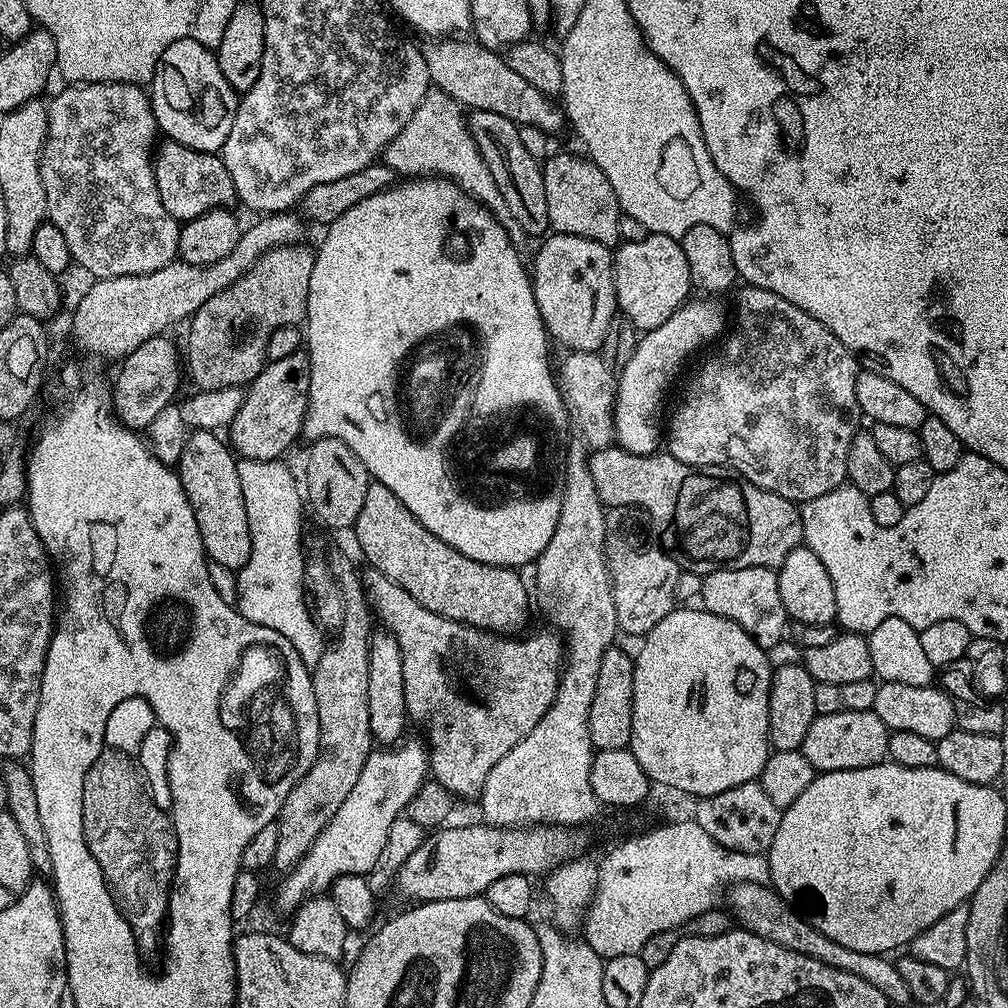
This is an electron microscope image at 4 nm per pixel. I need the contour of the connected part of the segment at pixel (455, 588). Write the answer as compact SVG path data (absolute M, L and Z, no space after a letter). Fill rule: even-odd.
M369 483L354 525L355 532L356 544L368 559L367 563L418 598L426 610L493 634L525 631L530 588L524 585L521 573L515 568L483 564L475 556L462 554L454 546L442 542L442 538L430 534L386 486Z

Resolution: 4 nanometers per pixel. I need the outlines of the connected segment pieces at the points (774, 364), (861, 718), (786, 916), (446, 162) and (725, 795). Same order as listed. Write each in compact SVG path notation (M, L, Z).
M744 286L741 289L736 296L737 302L752 305L749 306L748 313L745 314L744 321L740 324L740 329L737 332L729 331L719 341L720 349L701 366L700 372L694 373L689 378L688 385L684 388L684 397L681 398L680 405L672 412L672 421L669 424L667 421L666 424L666 444L668 440L666 451L668 455L678 458L678 462L683 464L711 466L716 470L731 470L737 477L748 480L762 490L770 490L787 500L793 502L813 500L821 494L828 494L830 490L834 490L848 479L846 458L850 450L850 442L855 438L861 427L860 420L862 421L858 394L854 394L858 361L850 350L846 350L846 346L842 346L842 342L838 342L838 338L834 338L834 334L830 334L830 330L826 330L826 326L822 326L822 322L818 322L818 318L810 318L806 310L798 310L798 306L778 298L778 294L770 290L751 286Z
M871 710L826 714L817 716L810 730L806 730L806 738L798 751L804 755L806 762L810 762L810 766L816 768L817 773L858 770L888 760L889 731L882 718Z
M741 880L733 883L727 889L727 892L727 911L731 913L739 927L747 928L748 931L758 934L758 938L766 938L766 942L786 946L798 954L818 958L838 970L858 974L858 978L866 978L866 982L870 982L870 986L878 986L878 990L882 990L882 994L888 1000L889 1005L911 1005L913 1003L913 998L906 986L906 982L902 982L902 974L898 974L895 963L887 955L879 952L850 950L850 946L838 946L838 942L826 938L826 934L819 932L813 926L811 920L801 915L789 901L782 899L777 894L776 889L767 883Z
M430 90L424 95L424 101L414 110L410 122L406 122L404 129L384 147L382 162L400 178L434 176L454 181L466 194L492 211L493 218L506 230L513 244L525 243L522 226L518 226L510 214L506 198L502 198L502 190L498 190L498 182L494 182L494 174L490 174L490 166L486 166L486 158L482 158L474 142L465 109L444 92Z
M757 781L743 783L720 794L703 796L695 804L696 824L719 845L732 852L765 853L772 845L780 825L782 810L774 806Z

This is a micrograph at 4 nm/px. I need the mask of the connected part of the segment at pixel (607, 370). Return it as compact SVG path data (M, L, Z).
M568 352L565 357L560 368L558 364L558 383L571 419L580 427L579 435L589 449L613 447L617 381L614 369L600 352Z

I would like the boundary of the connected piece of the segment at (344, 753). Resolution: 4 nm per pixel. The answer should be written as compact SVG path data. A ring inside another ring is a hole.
M340 552L327 553L334 582L344 599L344 613L339 628L325 647L318 666L311 669L314 702L318 706L320 749L310 770L300 779L274 823L278 830L278 846L274 849L272 868L280 874L291 872L293 866L314 846L318 834L338 814L338 806L346 802L346 794L354 790L366 758L373 755L374 741L370 730L370 706L366 706L366 690L370 678L370 642L374 631L374 616L364 594L359 571L352 569L352 560Z

